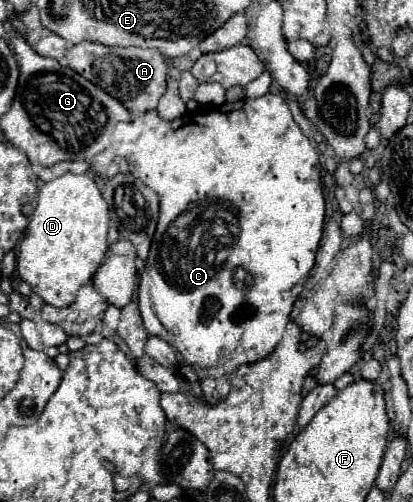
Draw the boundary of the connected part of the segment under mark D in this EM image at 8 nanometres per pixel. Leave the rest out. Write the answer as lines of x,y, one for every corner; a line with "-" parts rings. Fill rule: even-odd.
65,172
51,182
45,182
39,188
27,234
19,246
17,272
47,304
71,304
77,290
93,278
109,248
107,233
110,216
109,206
97,182
89,174
77,176
73,172

